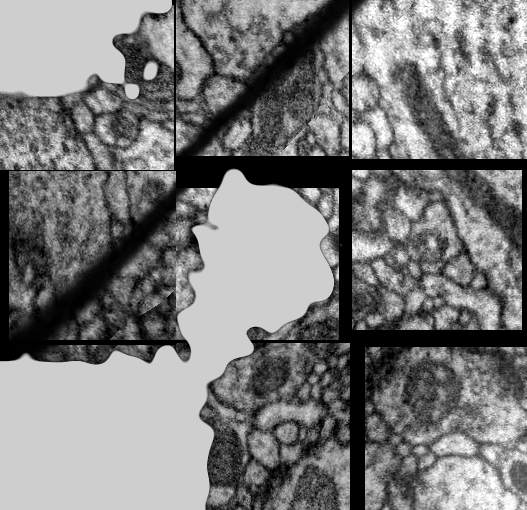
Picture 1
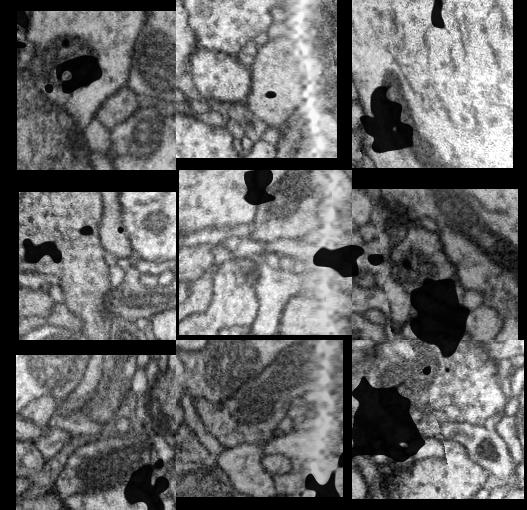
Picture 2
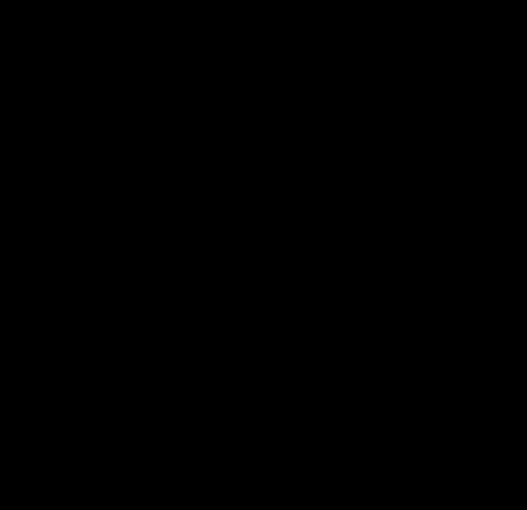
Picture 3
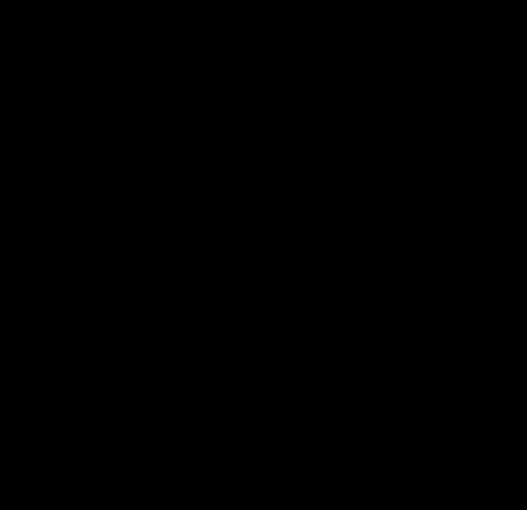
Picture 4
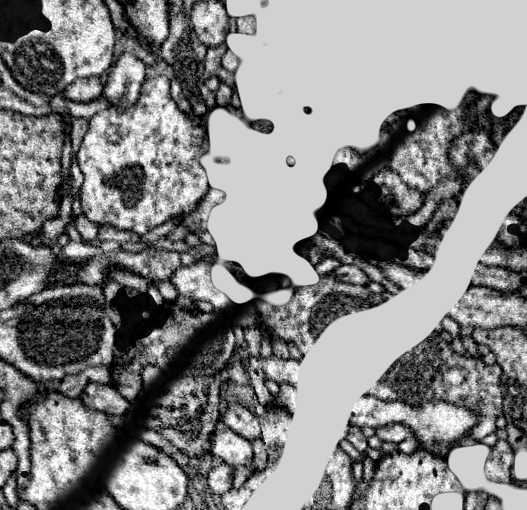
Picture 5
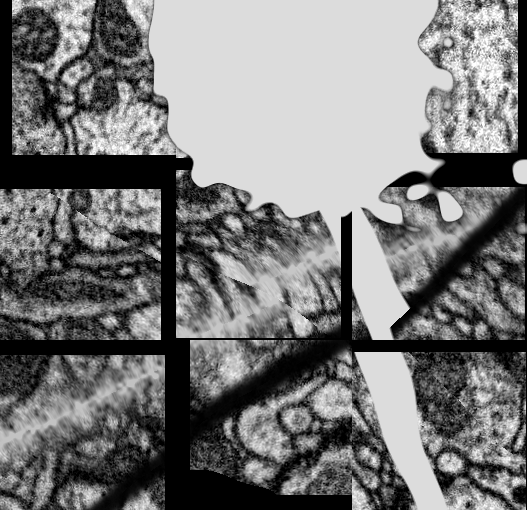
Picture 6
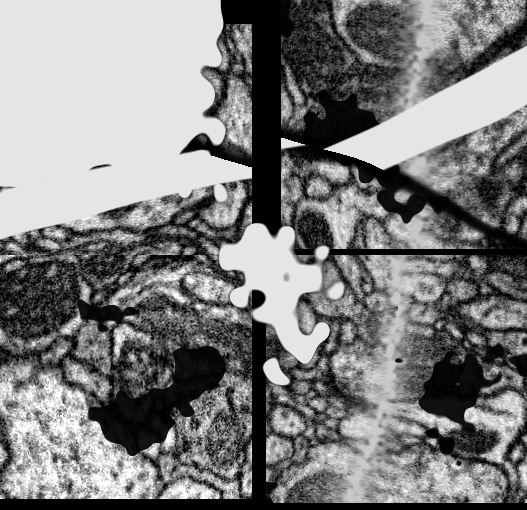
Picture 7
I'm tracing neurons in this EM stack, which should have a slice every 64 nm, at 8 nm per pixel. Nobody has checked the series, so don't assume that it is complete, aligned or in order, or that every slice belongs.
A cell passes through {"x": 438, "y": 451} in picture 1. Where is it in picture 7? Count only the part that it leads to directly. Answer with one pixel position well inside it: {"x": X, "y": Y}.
{"x": 404, "y": 427}

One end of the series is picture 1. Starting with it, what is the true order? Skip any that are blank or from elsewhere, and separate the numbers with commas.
1, 2, 6, 5, 7

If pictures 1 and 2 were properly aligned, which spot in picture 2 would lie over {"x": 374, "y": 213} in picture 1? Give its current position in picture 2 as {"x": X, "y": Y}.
{"x": 364, "y": 267}

